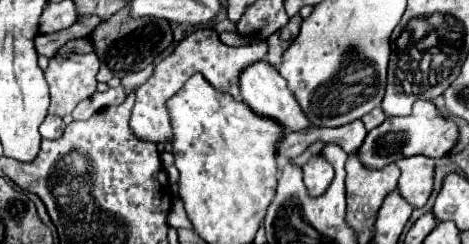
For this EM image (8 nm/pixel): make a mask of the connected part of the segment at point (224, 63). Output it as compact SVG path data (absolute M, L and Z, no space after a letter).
M212 28L192 32L174 48L174 52L170 56L166 56L156 66L152 78L136 90L136 102L134 102L134 110L132 110L132 118L130 118L130 130L134 132L134 136L138 140L146 140L146 142L154 142L154 144L172 142L172 126L170 126L166 102L184 86L184 82L190 76L200 72L216 90L228 92L234 100L242 100L240 86L238 86L240 74L250 64L264 60L266 52L268 52L268 44L264 40L256 40L252 44L232 48L232 46L222 44L218 40L218 32L214 32Z

